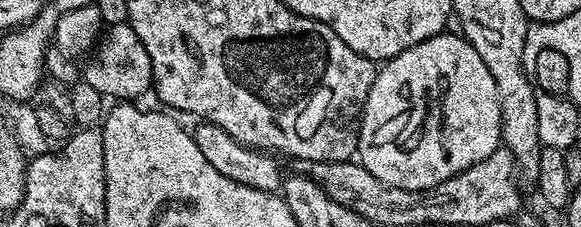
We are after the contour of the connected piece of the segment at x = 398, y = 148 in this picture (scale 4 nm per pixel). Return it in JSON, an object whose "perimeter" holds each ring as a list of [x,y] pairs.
{"perimeter":[[[444,31],[401,51],[401,55],[392,57],[375,74],[363,119],[359,122],[357,160],[369,175],[377,175],[389,187],[434,189],[437,183],[445,183],[445,179],[465,171],[500,148],[503,116],[497,83],[466,37],[451,32]]]}

